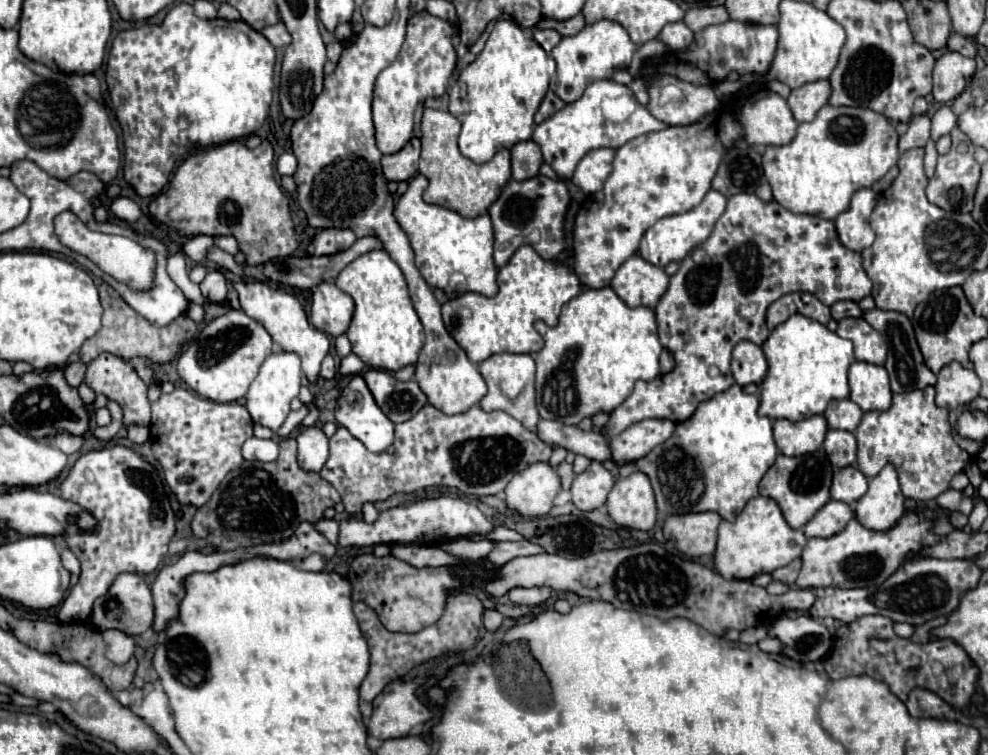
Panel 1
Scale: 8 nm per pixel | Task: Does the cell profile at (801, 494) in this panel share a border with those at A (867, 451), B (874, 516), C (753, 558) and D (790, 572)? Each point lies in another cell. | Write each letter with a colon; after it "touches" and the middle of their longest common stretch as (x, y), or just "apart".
A: apart
B: apart
C: touches (781, 511)
D: apart

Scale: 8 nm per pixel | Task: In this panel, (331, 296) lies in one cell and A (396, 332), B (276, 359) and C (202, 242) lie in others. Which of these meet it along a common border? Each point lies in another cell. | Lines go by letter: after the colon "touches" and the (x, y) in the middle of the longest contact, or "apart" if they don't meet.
A: touches (351, 299)
B: apart
C: apart

